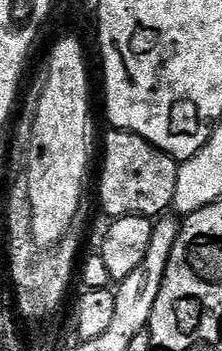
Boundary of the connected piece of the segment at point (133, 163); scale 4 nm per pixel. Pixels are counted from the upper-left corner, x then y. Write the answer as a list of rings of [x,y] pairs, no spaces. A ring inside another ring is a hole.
[[[111,129],[109,133],[106,138],[106,151],[102,154],[102,179],[98,182],[98,198],[102,201],[103,212],[110,214],[111,219],[139,214],[141,218],[154,220],[165,215],[174,204],[179,163],[172,155],[156,148],[139,134],[129,134],[126,130],[116,129]]]

